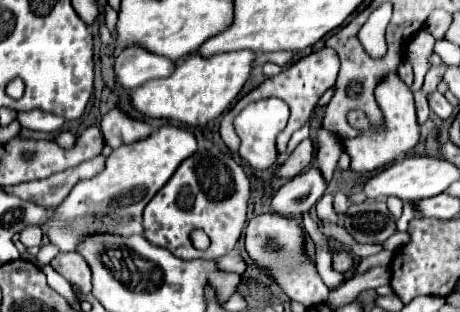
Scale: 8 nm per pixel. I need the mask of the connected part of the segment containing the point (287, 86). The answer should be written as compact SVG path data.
M323 47L321 51L315 51L315 53L299 59L297 63L293 63L289 69L281 71L279 75L263 81L259 87L255 87L255 89L249 91L245 97L241 97L241 99L235 103L235 107L229 109L229 111L223 115L219 133L221 133L223 141L225 141L225 145L227 145L231 151L237 151L237 149L239 149L239 137L237 137L237 133L235 133L235 129L233 129L233 119L235 119L235 115L237 115L245 105L249 105L249 103L253 103L253 101L259 101L259 99L265 99L265 97L279 97L279 99L283 99L283 101L289 105L289 109L291 109L289 123L287 123L287 127L281 131L281 135L277 137L277 153L279 153L279 155L285 153L291 135L309 121L309 115L311 115L313 107L317 105L317 101L321 99L321 95L323 95L329 87L333 87L333 83L335 83L335 79L337 79L337 73L339 73L339 57L337 57L337 53L335 53L331 47Z

